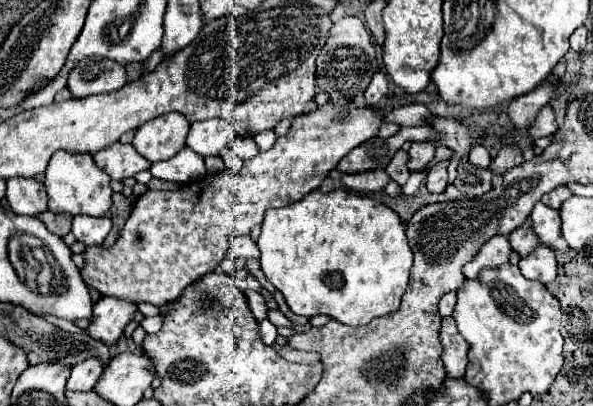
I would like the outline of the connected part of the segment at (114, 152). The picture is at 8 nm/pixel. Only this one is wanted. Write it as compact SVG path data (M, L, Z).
M114 143L94 153L94 163L100 169L104 169L112 179L118 181L126 177L134 177L144 169L150 169L148 159L142 159L142 155L138 155L132 145L122 145L122 143Z

